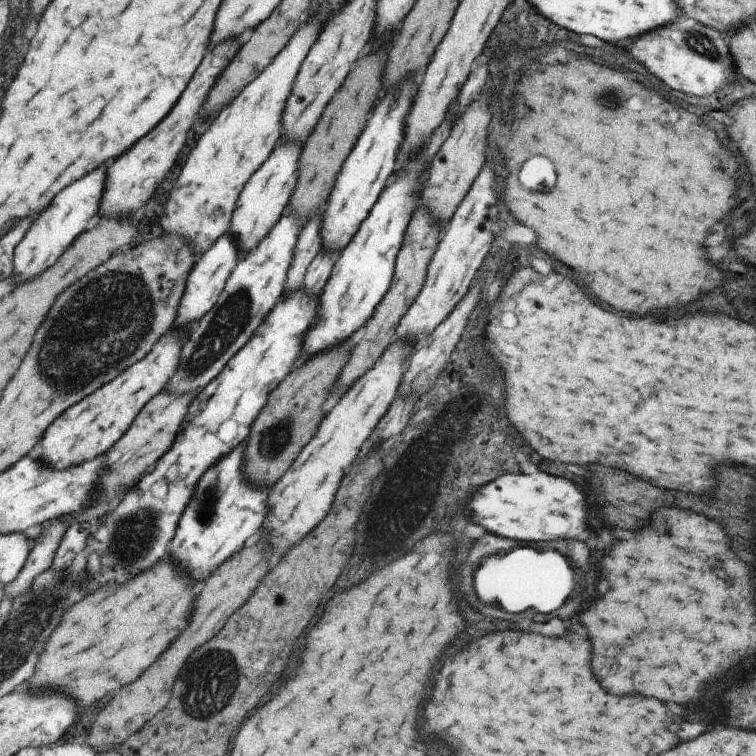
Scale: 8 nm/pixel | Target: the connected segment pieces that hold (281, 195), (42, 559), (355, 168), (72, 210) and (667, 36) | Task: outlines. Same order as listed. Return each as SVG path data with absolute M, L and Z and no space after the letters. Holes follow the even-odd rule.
M286 141L281 148L274 150L273 156L263 163L261 172L257 172L257 176L249 180L249 184L245 186L245 192L241 194L229 234L236 239L238 248L243 252L242 257L257 248L287 212L289 201L294 195L293 191L299 183L300 156L303 152L301 146L303 145L297 146L297 144Z
M68 516L50 521L48 524L43 526L42 534L39 536L40 539L38 540L37 544L32 547L32 552L29 555L28 563L21 569L20 575L4 588L6 594L10 594L12 596L12 598L9 599L11 602L13 602L13 598L16 599L18 596L27 593L38 576L41 576L41 574L43 574L45 571L51 570L52 566L54 565L57 549L59 548L63 537L66 535L66 532L69 530L69 526L71 525L68 524Z
M405 82L401 88L393 88L377 106L375 116L371 118L367 130L362 132L359 142L353 149L353 156L345 162L345 166L336 180L336 186L324 208L322 222L322 248L325 251L339 253L345 250L360 231L361 225L368 218L381 193L386 189L392 176L397 172L397 152L403 145L405 118L413 104L413 84ZM393 96L393 102L391 102Z
M101 166L97 172L85 176L83 180L75 182L71 188L61 192L53 204L39 216L39 220L31 226L31 230L25 234L23 242L17 246L13 257L13 272L19 286L27 281L36 279L42 272L49 270L64 252L80 238L81 234L93 230L99 224L99 206L105 192L105 178L109 168Z
M683 14L676 22L658 28L649 34L636 36L627 47L629 53L647 66L655 76L667 82L673 90L685 94L709 96L727 80L736 76L731 52L724 34Z

